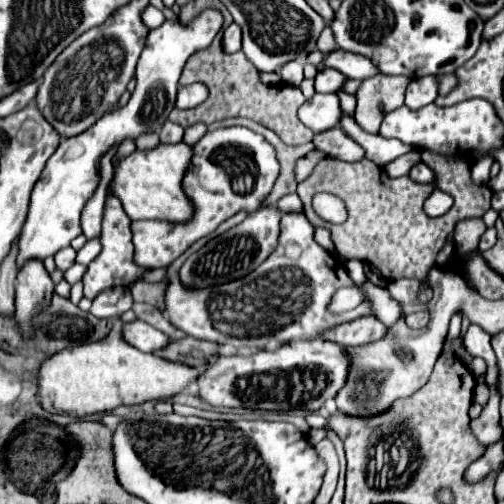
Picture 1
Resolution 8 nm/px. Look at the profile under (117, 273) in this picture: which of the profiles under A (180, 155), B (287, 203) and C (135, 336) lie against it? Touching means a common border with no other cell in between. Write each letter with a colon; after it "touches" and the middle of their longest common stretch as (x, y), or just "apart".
A: touches (122, 207)
B: apart
C: apart

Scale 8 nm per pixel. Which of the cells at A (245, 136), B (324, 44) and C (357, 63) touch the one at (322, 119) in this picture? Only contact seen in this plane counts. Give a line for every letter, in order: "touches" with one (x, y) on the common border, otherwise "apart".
A: apart
B: apart
C: apart

